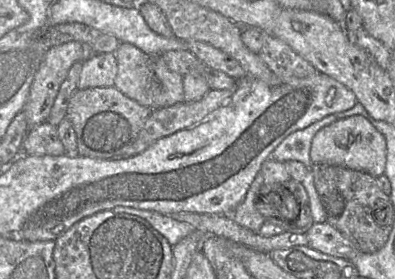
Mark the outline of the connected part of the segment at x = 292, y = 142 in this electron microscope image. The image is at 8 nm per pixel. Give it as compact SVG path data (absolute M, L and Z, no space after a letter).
M330 114L302 130L291 133L272 151L271 158L279 162L300 161L310 168L312 165L310 148L313 137L320 129L335 121L336 116Z

